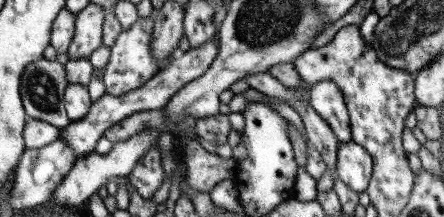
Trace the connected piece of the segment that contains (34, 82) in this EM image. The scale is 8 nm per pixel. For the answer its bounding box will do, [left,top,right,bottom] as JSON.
[20,57,70,129]

